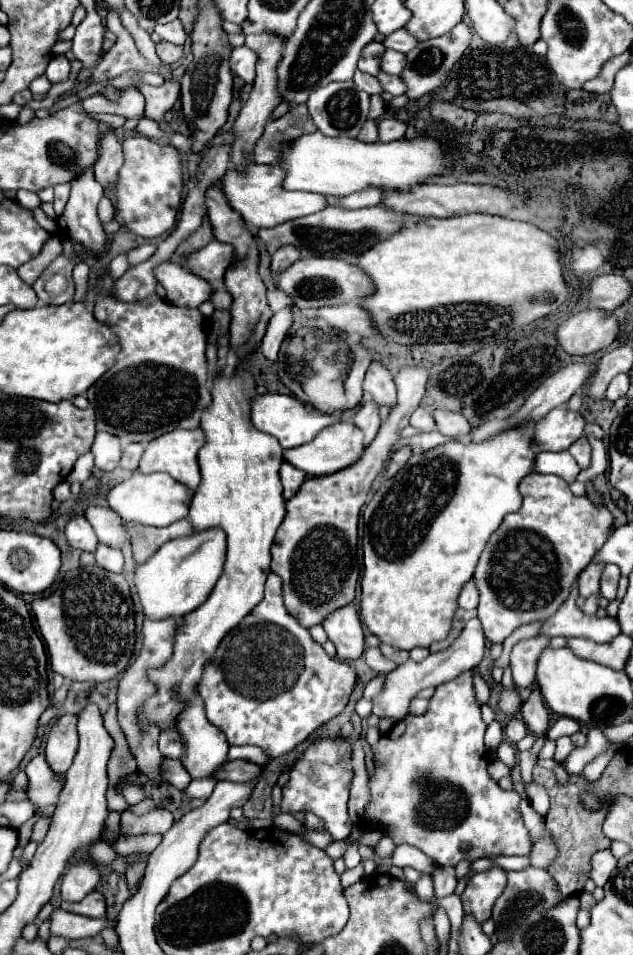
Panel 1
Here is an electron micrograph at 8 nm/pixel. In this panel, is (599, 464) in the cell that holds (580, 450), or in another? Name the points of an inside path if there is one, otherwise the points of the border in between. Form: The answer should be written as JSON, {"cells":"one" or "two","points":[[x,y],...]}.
{"cells":"two","points":[[582,470],[589,468],[592,459],[592,448],[587,438],[584,437]]}

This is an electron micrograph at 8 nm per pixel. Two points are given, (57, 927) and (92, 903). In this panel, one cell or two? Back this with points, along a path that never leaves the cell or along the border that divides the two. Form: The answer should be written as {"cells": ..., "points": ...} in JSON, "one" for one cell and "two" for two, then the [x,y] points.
{"cells":"two","points":[[61,908],[64,911],[71,912],[71,914],[90,916],[91,918],[100,918],[107,914]]}

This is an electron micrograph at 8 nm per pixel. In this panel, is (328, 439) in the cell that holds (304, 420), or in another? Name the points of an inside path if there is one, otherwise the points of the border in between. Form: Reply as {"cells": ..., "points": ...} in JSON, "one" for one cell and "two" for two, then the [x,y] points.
{"cells":"two","points":[[284,450],[311,442],[320,431],[323,431],[323,428],[340,421]]}

